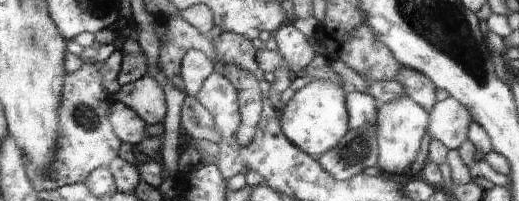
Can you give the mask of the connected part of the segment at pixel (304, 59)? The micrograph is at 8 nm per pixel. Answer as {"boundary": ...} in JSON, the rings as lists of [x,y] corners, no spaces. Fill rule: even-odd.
{"boundary":[[[291,22],[280,26],[273,35],[279,54],[287,62],[290,72],[294,76],[301,75],[317,52],[313,52],[307,38],[295,26],[291,26]]]}

